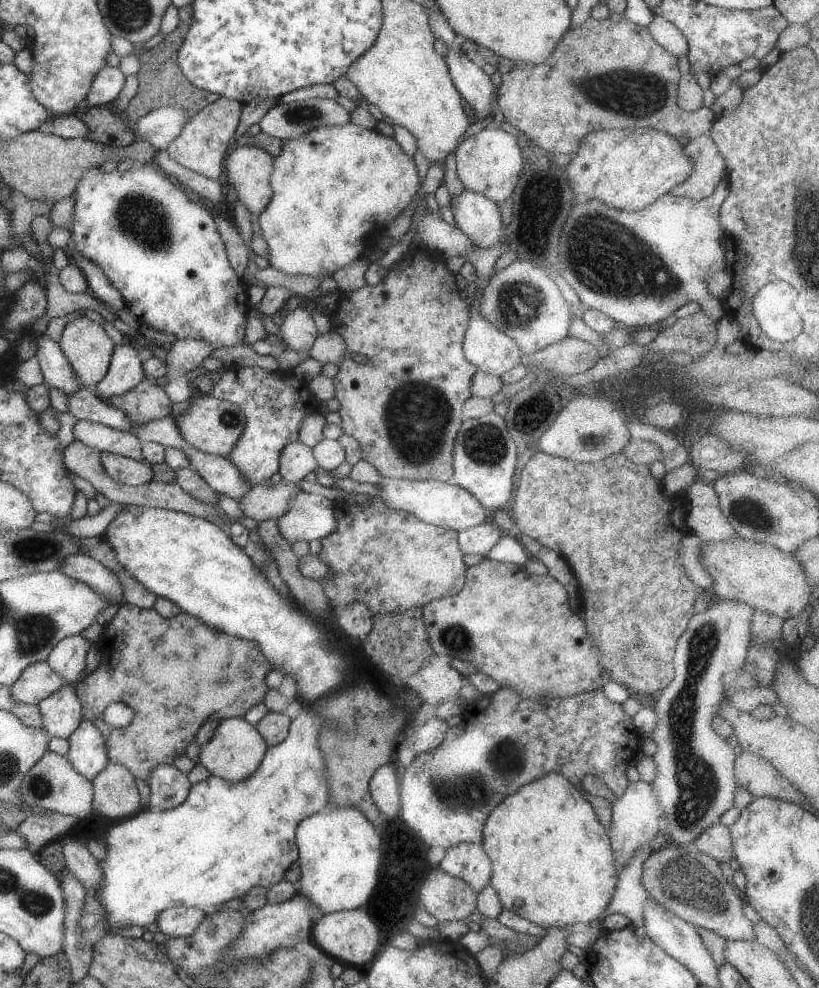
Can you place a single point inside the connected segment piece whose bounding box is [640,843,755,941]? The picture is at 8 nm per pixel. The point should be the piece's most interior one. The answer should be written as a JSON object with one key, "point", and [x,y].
{"point":[689,884]}

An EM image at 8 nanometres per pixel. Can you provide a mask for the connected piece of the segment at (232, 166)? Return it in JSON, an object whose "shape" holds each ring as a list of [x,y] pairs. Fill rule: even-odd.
{"shape":[[[235,147],[225,158],[225,170],[240,203],[251,215],[258,215],[272,195],[268,179],[273,170],[272,156],[257,147]]]}

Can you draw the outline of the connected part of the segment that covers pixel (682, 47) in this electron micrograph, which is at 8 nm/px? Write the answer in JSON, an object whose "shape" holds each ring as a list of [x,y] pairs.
{"shape":[[[653,14],[651,22],[649,22],[646,27],[649,30],[651,38],[661,47],[679,58],[686,55],[688,44],[685,37],[669,20],[665,20],[665,18],[659,14]]]}

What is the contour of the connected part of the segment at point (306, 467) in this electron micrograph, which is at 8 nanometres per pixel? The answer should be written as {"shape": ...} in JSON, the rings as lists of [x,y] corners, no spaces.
{"shape":[[[297,441],[287,443],[279,456],[279,474],[288,483],[297,483],[308,472],[315,471],[318,464],[312,449]]]}

